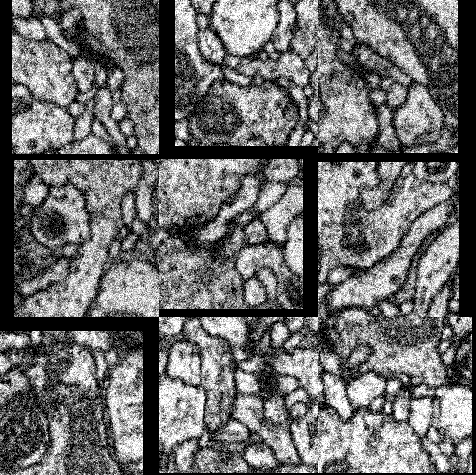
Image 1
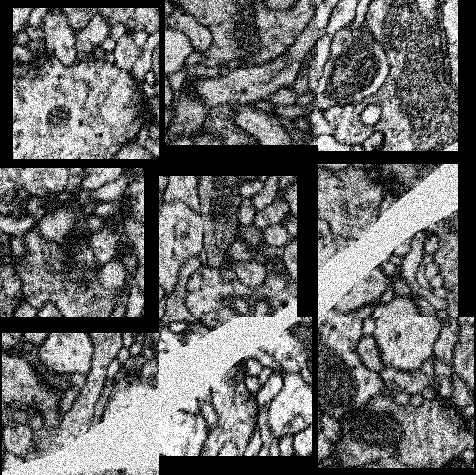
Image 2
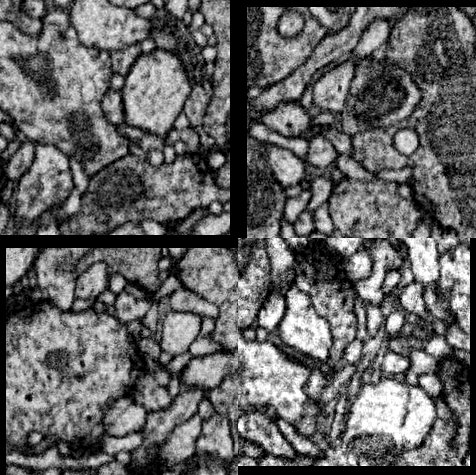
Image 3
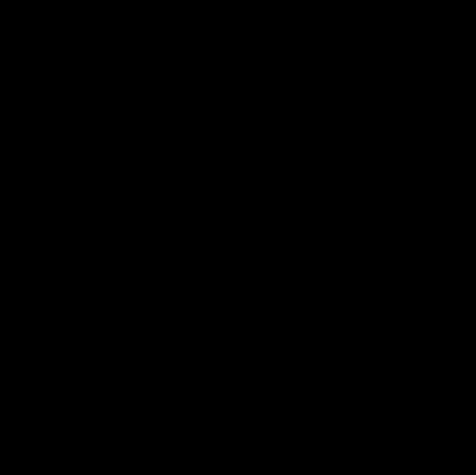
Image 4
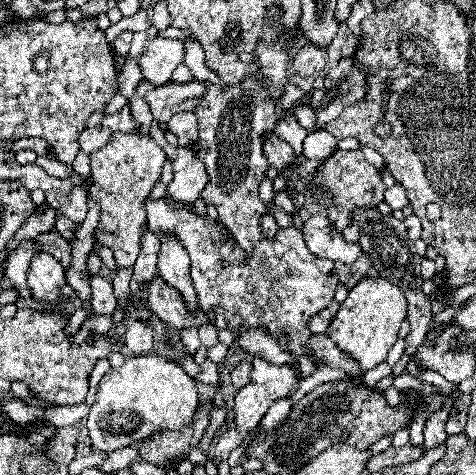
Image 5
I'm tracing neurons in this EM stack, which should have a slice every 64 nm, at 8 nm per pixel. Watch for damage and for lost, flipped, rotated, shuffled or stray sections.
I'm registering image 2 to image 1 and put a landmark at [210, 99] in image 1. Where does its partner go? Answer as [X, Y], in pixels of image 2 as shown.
[374, 409]

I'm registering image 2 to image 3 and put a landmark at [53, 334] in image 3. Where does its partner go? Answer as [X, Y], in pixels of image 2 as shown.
[56, 85]

